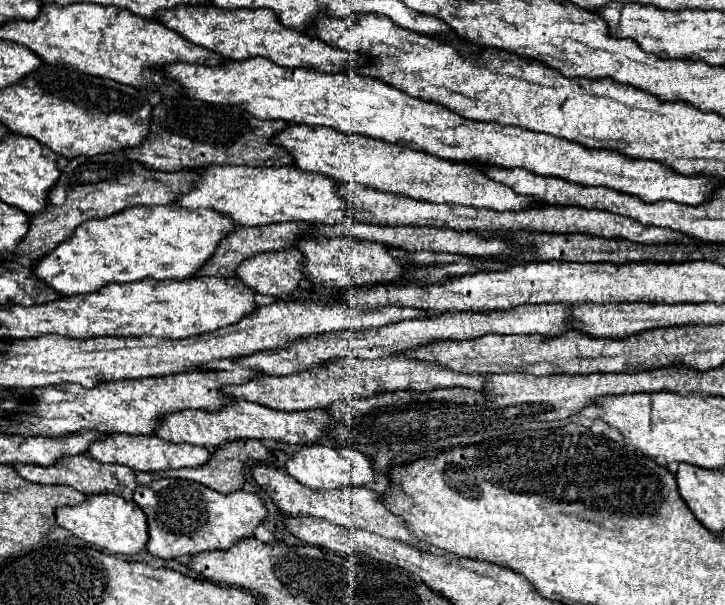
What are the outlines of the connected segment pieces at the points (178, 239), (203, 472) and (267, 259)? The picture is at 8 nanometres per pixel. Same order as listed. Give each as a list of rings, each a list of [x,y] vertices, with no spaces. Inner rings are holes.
[[[176,205],[130,207],[104,219],[90,219],[66,241],[32,265],[34,275],[62,295],[94,293],[108,283],[128,283],[146,277],[186,279],[196,273],[214,251],[216,243],[232,231],[232,219],[214,209],[182,209]]]
[[[236,439],[232,443],[220,445],[212,451],[212,457],[208,459],[208,463],[200,465],[200,467],[190,467],[190,469],[172,469],[172,471],[156,471],[156,477],[176,477],[176,479],[188,479],[188,481],[196,481],[202,483],[214,491],[220,493],[232,493],[236,489],[242,489],[244,485],[244,473],[246,473],[246,465],[250,463],[262,463],[268,461],[272,455],[270,451],[256,439]]]
[[[294,247],[258,253],[236,267],[236,277],[256,293],[282,297],[290,295],[304,279],[302,261],[302,253]]]

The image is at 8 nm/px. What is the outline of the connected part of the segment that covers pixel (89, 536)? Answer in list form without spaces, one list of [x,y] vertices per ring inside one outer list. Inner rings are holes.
[[[114,493],[86,495],[86,499],[82,503],[62,505],[54,511],[54,515],[56,515],[56,523],[60,527],[68,529],[78,539],[84,539],[86,543],[96,545],[108,553],[134,555],[138,551],[142,551],[148,541],[144,511],[134,501],[126,501],[124,497],[114,495]]]

